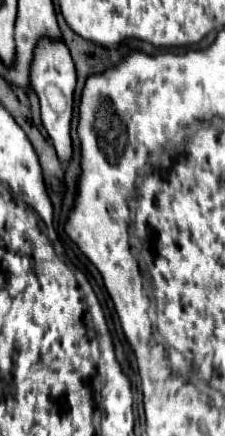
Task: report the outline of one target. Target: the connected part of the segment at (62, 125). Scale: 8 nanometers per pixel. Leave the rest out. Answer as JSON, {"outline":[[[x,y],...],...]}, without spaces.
{"outline":[[[43,39],[43,43],[39,43],[39,47],[35,47],[35,57],[31,61],[31,71],[29,71],[29,87],[39,97],[41,121],[43,121],[43,127],[53,141],[53,147],[55,147],[61,163],[69,163],[71,151],[73,151],[69,129],[71,129],[75,81],[77,81],[75,65],[73,65],[71,53],[65,47],[65,43],[55,41],[55,39]]]}

